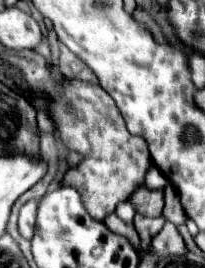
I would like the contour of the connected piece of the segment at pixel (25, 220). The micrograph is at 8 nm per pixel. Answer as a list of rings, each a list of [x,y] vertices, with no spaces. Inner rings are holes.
[[[29,200],[19,214],[19,232],[31,240],[33,232],[35,232],[35,220],[37,220],[37,200]]]

